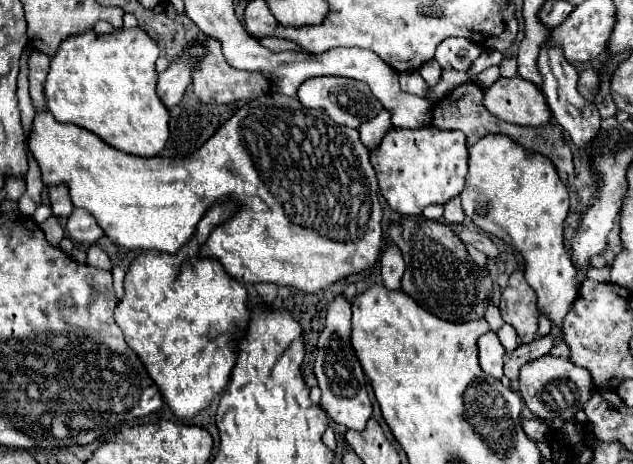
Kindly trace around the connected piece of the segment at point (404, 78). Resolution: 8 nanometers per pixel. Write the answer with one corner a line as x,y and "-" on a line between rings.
405,71
405,73
399,73
399,83
401,83
401,89
407,91
407,93
413,93
413,95
419,95
419,97
427,97
427,85
425,81
417,75
417,71

